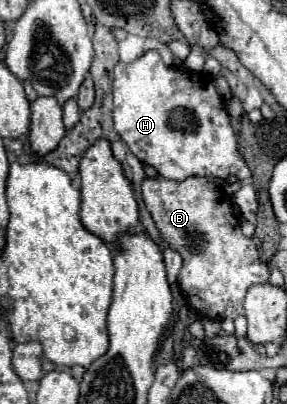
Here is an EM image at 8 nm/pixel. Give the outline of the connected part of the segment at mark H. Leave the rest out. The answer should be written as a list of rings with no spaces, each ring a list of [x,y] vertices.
[[[147,51],[133,63],[117,63],[113,97],[113,119],[117,133],[129,145],[131,153],[141,163],[151,165],[161,177],[173,181],[185,181],[187,177],[229,179],[231,175],[235,175],[239,181],[251,179],[251,169],[237,149],[237,135],[225,111],[225,101],[219,97],[211,79],[207,79],[205,83],[197,75],[191,75],[183,69],[171,69],[161,61],[157,51]]]

